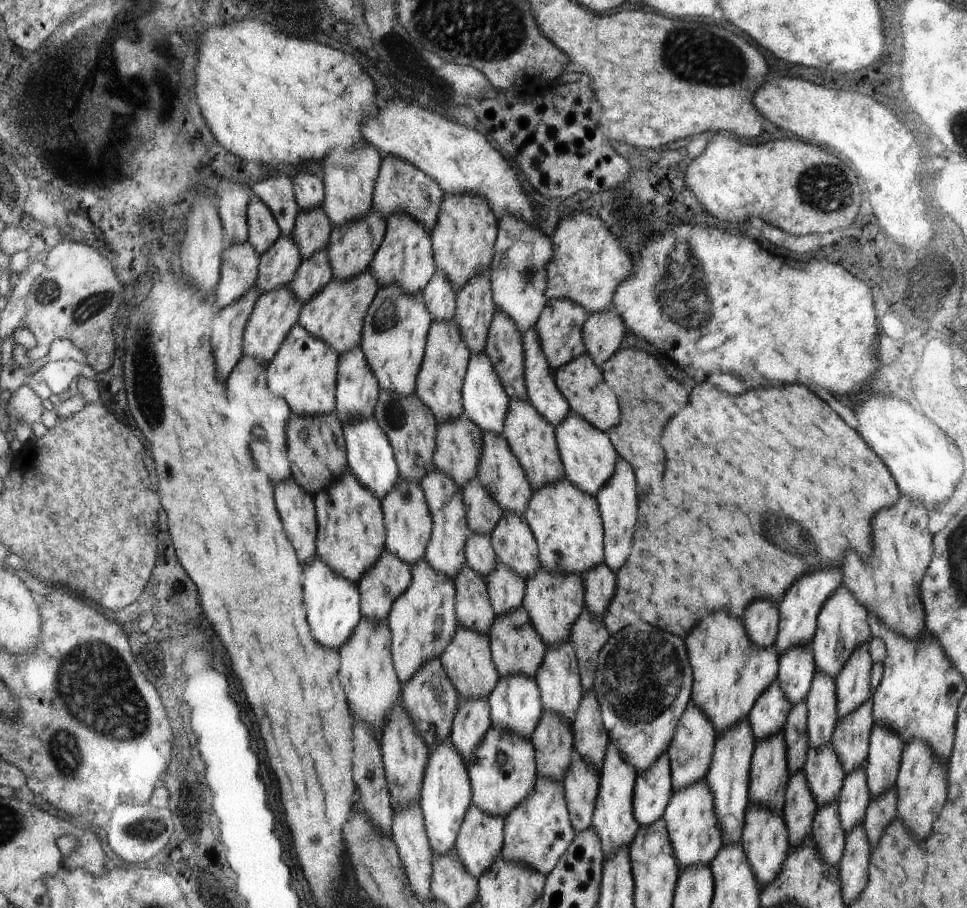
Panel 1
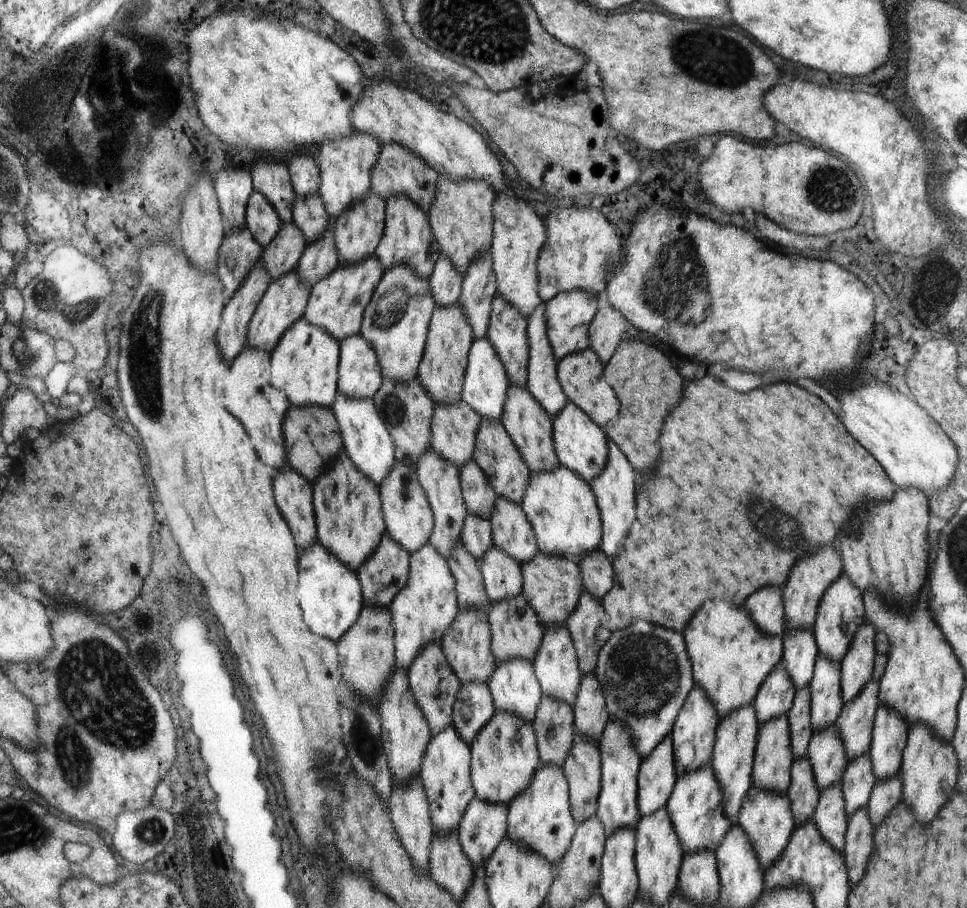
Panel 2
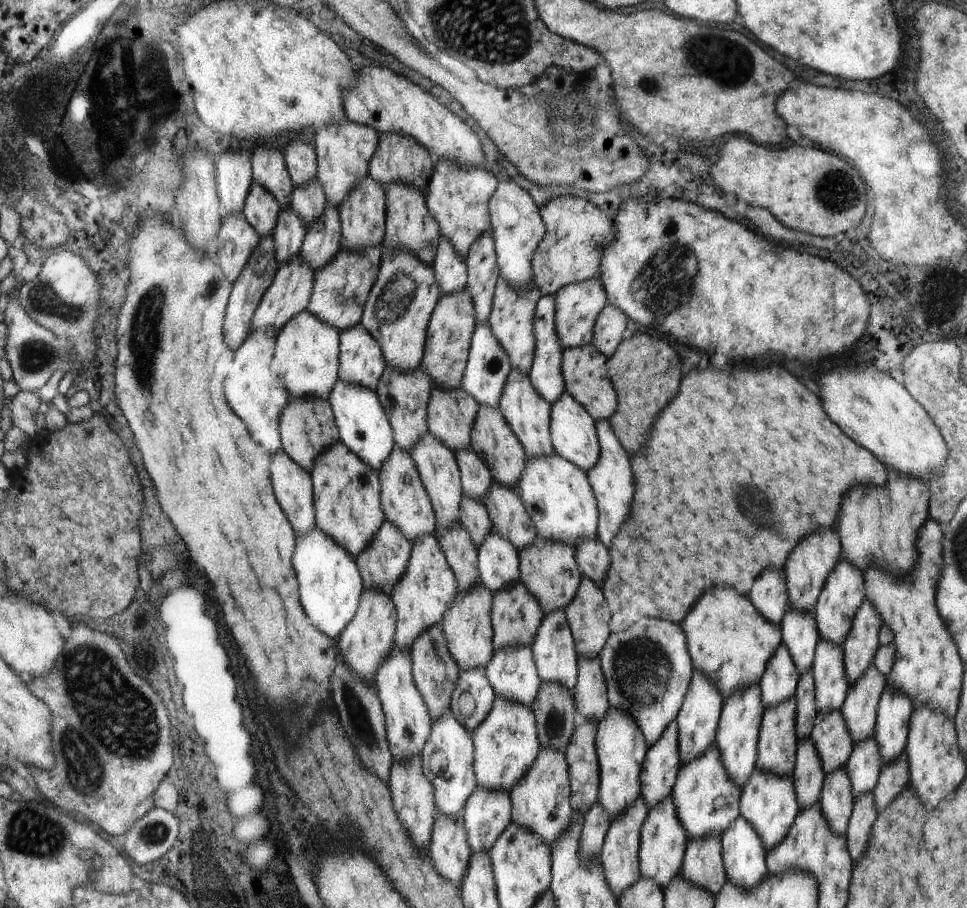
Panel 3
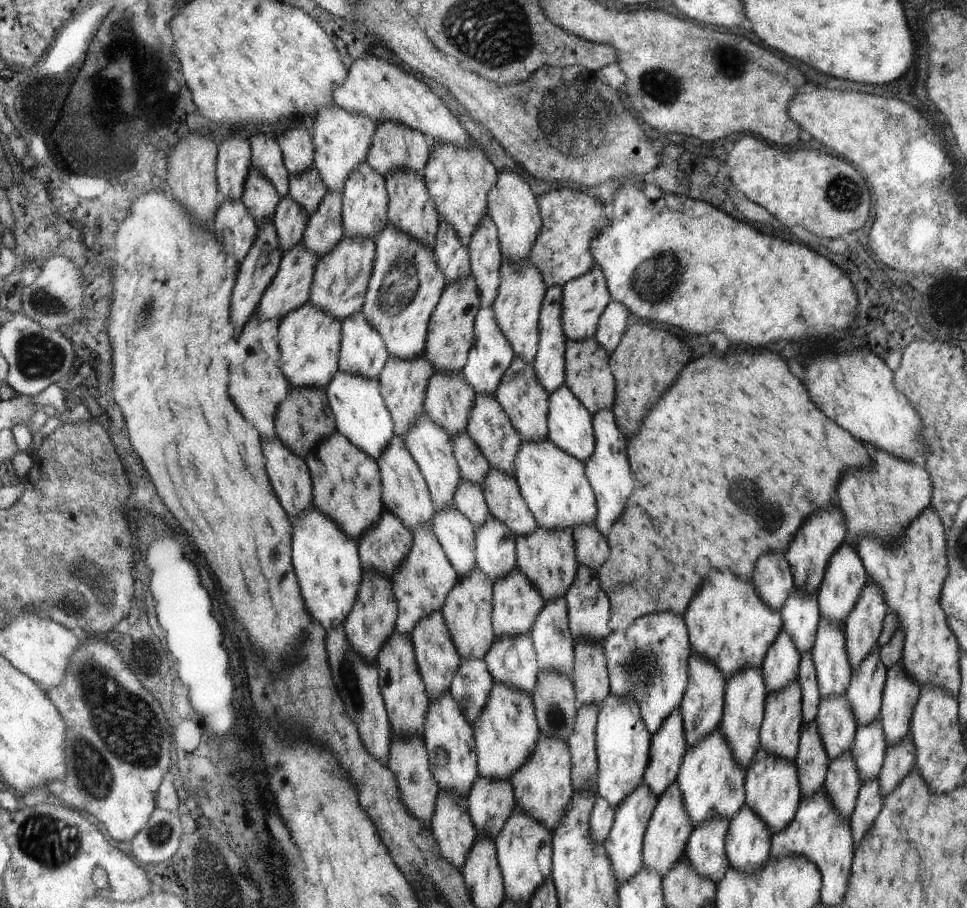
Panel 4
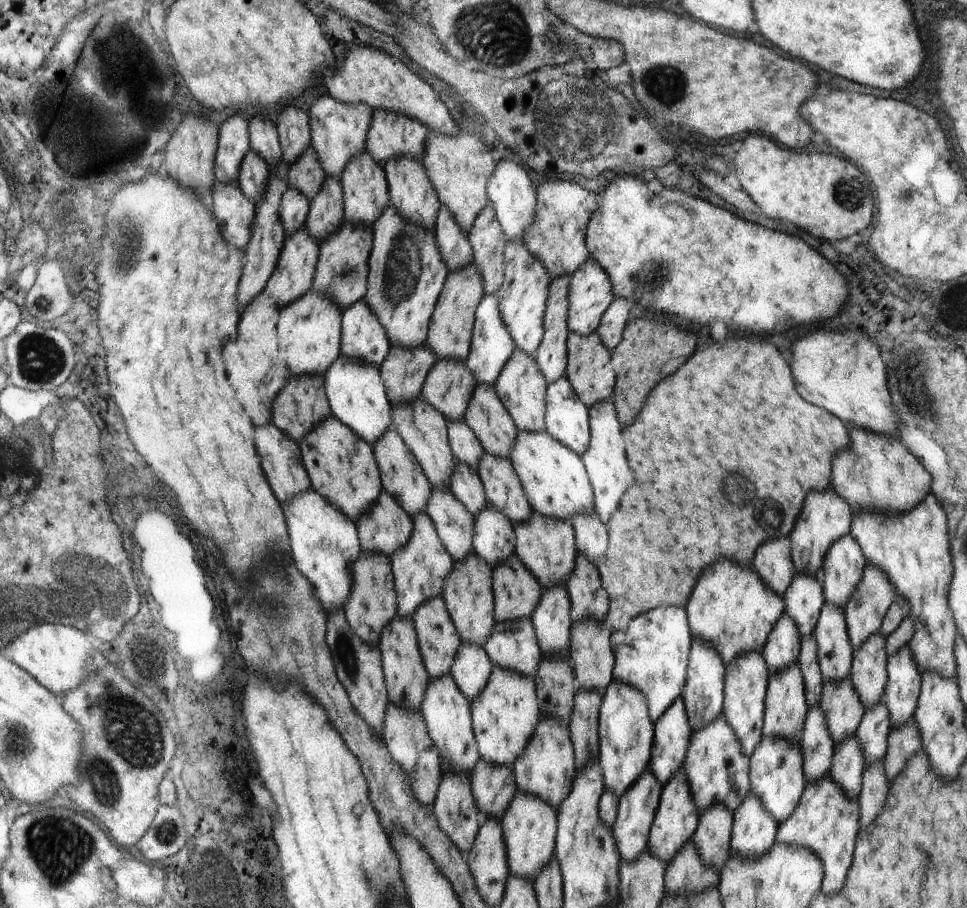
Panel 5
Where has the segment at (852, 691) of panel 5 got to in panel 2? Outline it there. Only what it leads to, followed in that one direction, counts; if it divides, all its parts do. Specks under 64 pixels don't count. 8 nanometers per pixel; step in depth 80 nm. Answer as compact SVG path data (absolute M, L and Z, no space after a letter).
M835 724L827 726L823 731L813 731L806 758L811 762L820 792L831 784L841 782L841 776L849 763L849 756Z

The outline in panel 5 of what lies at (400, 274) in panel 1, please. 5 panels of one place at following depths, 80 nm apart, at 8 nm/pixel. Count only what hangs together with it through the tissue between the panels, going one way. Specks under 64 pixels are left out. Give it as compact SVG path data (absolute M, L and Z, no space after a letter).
M402 155L388 160L388 162L382 164L382 167L385 172L386 182L388 182L391 204L409 221L416 223L423 229L434 231L441 202L421 159Z

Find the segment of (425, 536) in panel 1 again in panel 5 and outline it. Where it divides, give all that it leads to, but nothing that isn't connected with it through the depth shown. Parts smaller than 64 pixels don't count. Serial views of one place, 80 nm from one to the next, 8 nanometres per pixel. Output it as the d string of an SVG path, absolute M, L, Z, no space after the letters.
M393 427L390 428L378 443L373 444L373 448L376 460L378 460L379 471L382 473L383 490L395 497L411 518L416 513L426 513L426 503L432 486L423 473L417 458L410 452L397 431Z

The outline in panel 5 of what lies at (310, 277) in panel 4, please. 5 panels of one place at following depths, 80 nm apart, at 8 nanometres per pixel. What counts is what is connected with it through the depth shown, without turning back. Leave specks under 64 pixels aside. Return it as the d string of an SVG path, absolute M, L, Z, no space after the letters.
M304 226L285 238L282 254L268 284L264 288L264 295L277 300L279 308L302 298L314 286L315 271L318 269L320 242L308 232Z

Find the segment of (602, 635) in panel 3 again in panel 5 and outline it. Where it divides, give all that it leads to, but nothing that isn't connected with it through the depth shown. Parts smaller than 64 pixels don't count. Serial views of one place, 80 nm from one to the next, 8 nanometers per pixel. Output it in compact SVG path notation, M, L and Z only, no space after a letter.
M577 556L576 567L565 587L571 595L572 622L588 617L603 621L609 609L609 598L602 588L598 569L586 556Z

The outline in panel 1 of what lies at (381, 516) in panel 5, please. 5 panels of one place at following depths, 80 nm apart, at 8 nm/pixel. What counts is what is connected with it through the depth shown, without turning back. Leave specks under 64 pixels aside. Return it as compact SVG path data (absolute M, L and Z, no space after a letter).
M385 546L375 566L357 582L363 618L388 620L392 606L412 582L411 565Z

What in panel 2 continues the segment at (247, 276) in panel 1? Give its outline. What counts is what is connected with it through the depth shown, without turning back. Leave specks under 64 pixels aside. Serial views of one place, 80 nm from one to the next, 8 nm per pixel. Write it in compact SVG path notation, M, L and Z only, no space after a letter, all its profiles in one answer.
M248 227L226 229L226 238L219 248L216 271L229 298L236 289L239 289L240 283L243 283L248 271L252 270L262 252L261 244L254 238Z

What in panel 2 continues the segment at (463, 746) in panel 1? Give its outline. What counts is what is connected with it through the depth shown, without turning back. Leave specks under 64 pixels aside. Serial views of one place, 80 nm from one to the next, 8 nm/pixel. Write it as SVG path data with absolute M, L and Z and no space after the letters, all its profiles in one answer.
M470 681L462 684L459 690L451 722L461 739L470 745L480 730L494 718L495 711L495 703L488 685L480 681Z

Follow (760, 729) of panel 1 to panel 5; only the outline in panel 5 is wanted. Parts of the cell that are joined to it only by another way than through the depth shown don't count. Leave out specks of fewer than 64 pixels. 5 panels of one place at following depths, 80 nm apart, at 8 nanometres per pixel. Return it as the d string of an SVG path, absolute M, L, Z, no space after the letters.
M784 613L778 618L762 648L770 671L782 670L797 662L801 637L799 628L790 615Z

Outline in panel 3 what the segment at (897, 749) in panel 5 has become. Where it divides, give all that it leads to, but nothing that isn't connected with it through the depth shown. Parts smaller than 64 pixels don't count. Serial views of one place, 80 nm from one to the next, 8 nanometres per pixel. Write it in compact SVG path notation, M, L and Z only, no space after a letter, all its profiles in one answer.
M904 752L902 756L881 767L879 779L872 790L877 812L881 813L908 784L910 784L909 762Z

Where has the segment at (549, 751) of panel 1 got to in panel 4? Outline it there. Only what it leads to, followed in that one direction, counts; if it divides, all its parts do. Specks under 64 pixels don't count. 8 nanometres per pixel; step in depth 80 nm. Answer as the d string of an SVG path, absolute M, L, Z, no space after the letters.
M540 670L538 675L531 697L538 714L540 734L566 743L579 709L573 680L567 674L554 671Z

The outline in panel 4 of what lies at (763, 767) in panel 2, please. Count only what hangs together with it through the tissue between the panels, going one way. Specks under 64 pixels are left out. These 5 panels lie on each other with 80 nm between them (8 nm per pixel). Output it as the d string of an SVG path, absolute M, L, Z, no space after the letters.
M797 680L767 695L766 718L760 735L763 751L795 760L804 727L801 696Z

